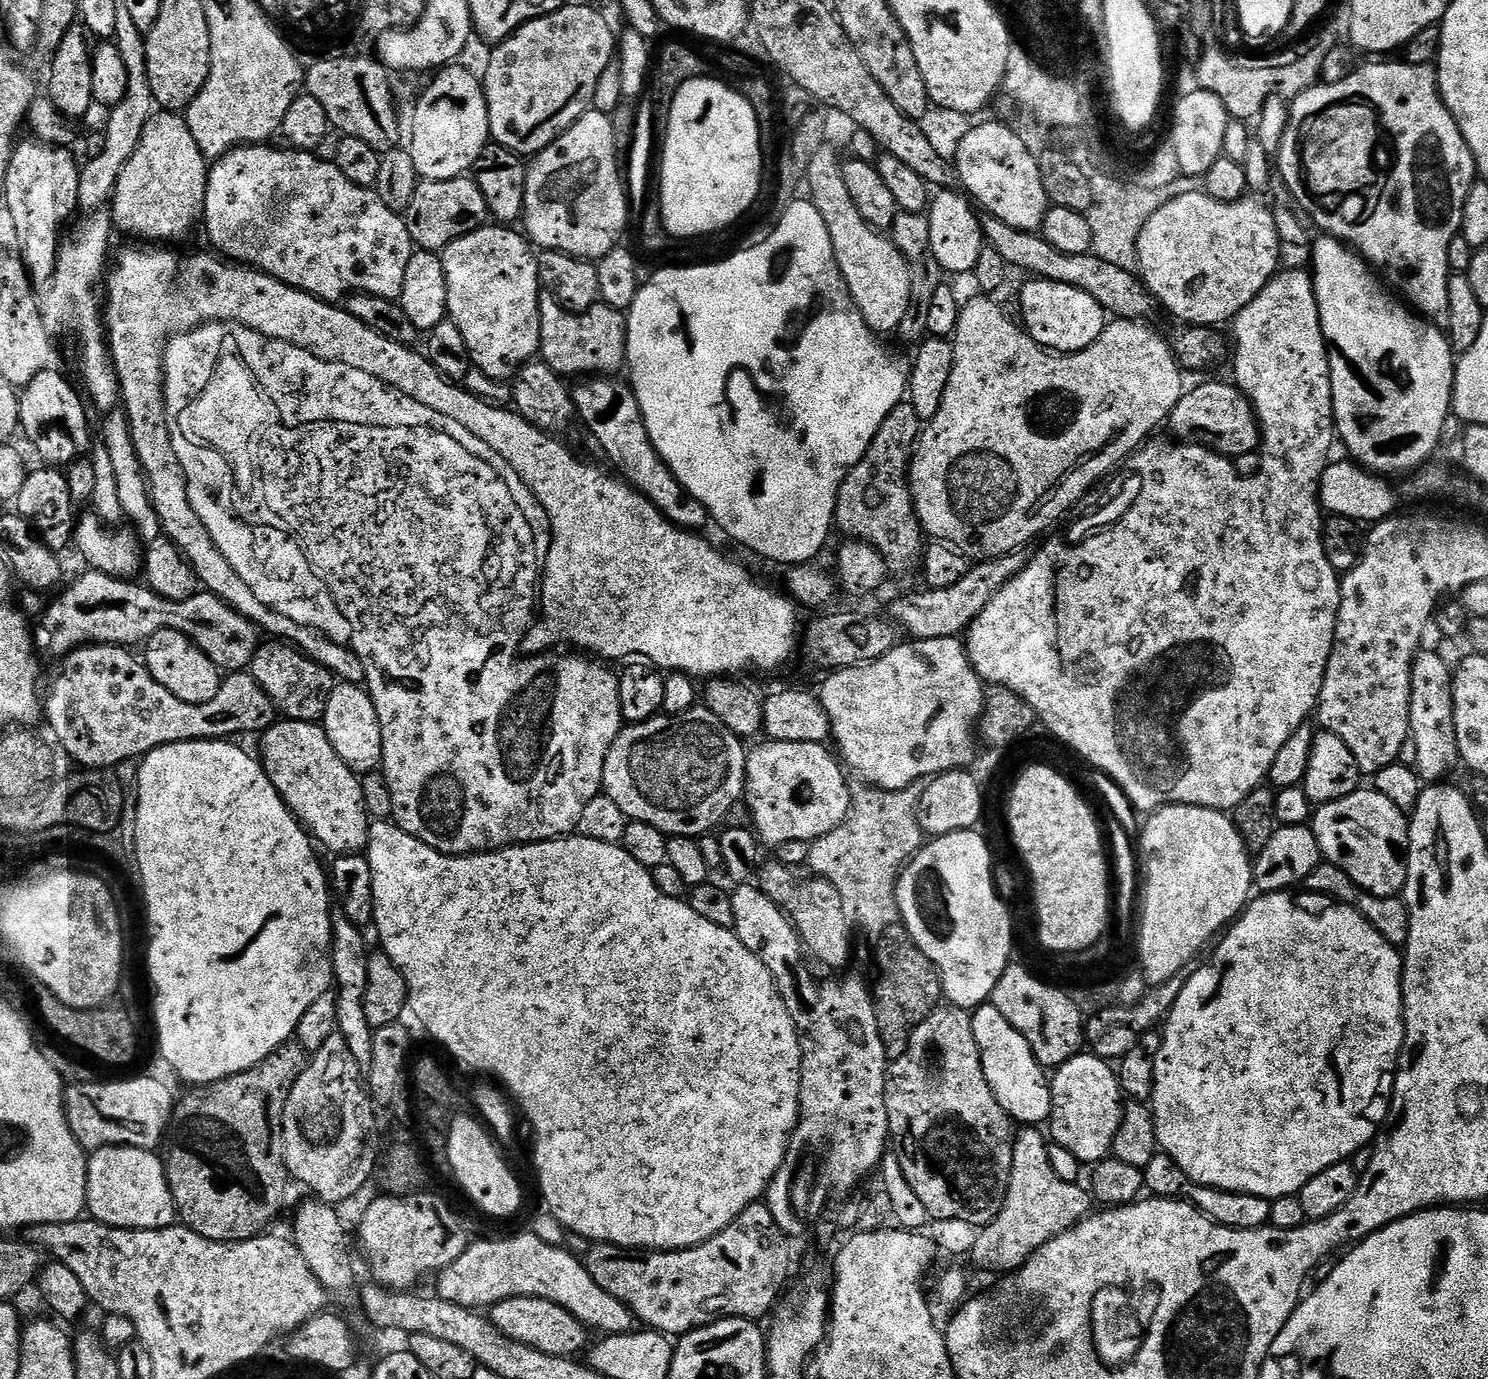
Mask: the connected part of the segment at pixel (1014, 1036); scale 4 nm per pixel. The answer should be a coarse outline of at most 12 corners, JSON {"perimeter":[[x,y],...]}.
{"perimeter":[[992,1003],[972,1012],[986,1082],[1017,1125],[1052,1115],[1030,1042]]}

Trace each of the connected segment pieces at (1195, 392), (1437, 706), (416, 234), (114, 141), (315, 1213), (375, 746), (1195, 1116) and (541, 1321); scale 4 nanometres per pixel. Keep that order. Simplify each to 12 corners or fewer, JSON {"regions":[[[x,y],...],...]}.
{"regions":[[[1228,384],[1189,387],[1171,435],[1229,458],[1257,451],[1252,404]],[[1436,652],[1412,663],[1410,739],[1431,786],[1461,763],[1454,672]],[[475,179],[424,180],[406,213],[439,253],[489,223]],[[146,76],[113,105],[102,153],[81,167],[80,208],[111,201],[126,162],[154,114]],[[315,1198],[296,1212],[295,1246],[328,1294],[356,1284],[339,1211]],[[337,683],[322,727],[353,772],[382,765],[382,726],[369,693]],[[1257,895],[1181,983],[1156,1143],[1271,1201],[1369,1147],[1404,961]],[[537,1296],[506,1298],[490,1319],[506,1338],[575,1357],[589,1329]]]}

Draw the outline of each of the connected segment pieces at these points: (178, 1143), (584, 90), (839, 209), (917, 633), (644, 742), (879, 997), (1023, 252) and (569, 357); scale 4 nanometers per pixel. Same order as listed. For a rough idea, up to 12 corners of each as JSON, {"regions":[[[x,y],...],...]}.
{"regions":[[[294,1038],[179,1097],[166,1133],[183,1227],[252,1240],[290,1177]],[[565,3],[495,45],[490,136],[532,158],[593,107],[617,55]],[[821,148],[811,199],[856,311],[895,333],[914,304],[907,258],[862,218]],[[981,559],[954,586],[912,592],[891,619],[912,640],[959,637],[1026,563]],[[705,706],[628,724],[603,791],[699,838],[744,796],[748,752]],[[903,923],[875,944],[889,1061],[941,1003],[940,973]],[[981,215],[1009,269],[1090,294],[1105,313],[1147,321],[1156,297],[1136,272]],[[540,297],[543,363],[565,378],[625,363],[621,309]]]}

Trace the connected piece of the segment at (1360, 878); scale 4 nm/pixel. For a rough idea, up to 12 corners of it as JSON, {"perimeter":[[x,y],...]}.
{"perimeter":[[1381,792],[1319,805],[1310,827],[1359,891],[1396,898],[1410,820]]}

